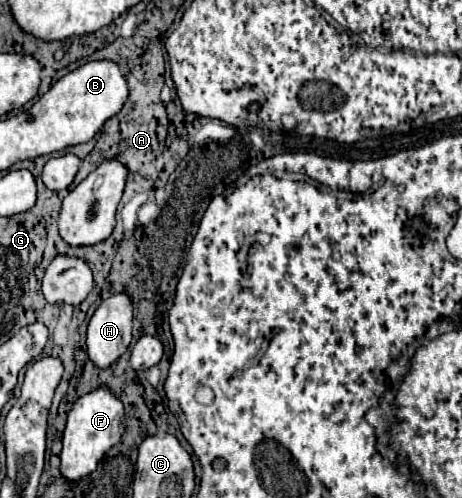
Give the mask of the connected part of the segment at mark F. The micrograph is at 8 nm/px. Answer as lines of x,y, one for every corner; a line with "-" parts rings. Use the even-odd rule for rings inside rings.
101,385
87,395
81,395
67,417
67,427
63,433
63,451
61,451
61,475
69,481
79,481
95,471
101,457
121,439
123,435
123,403
109,391
109,387

